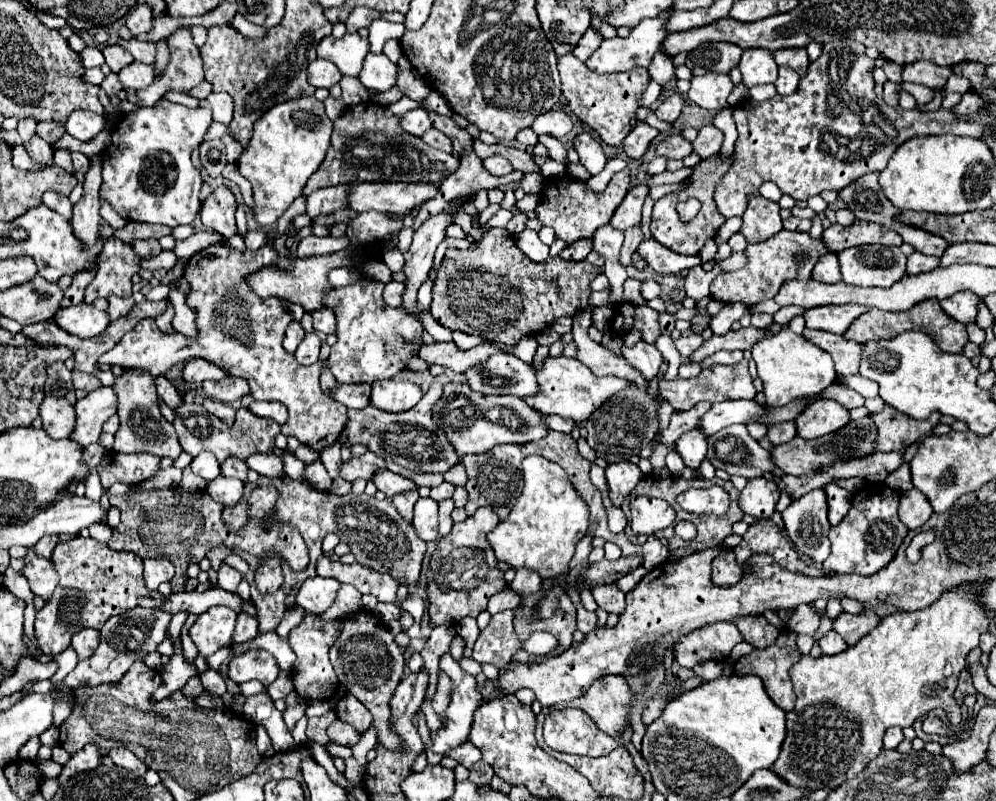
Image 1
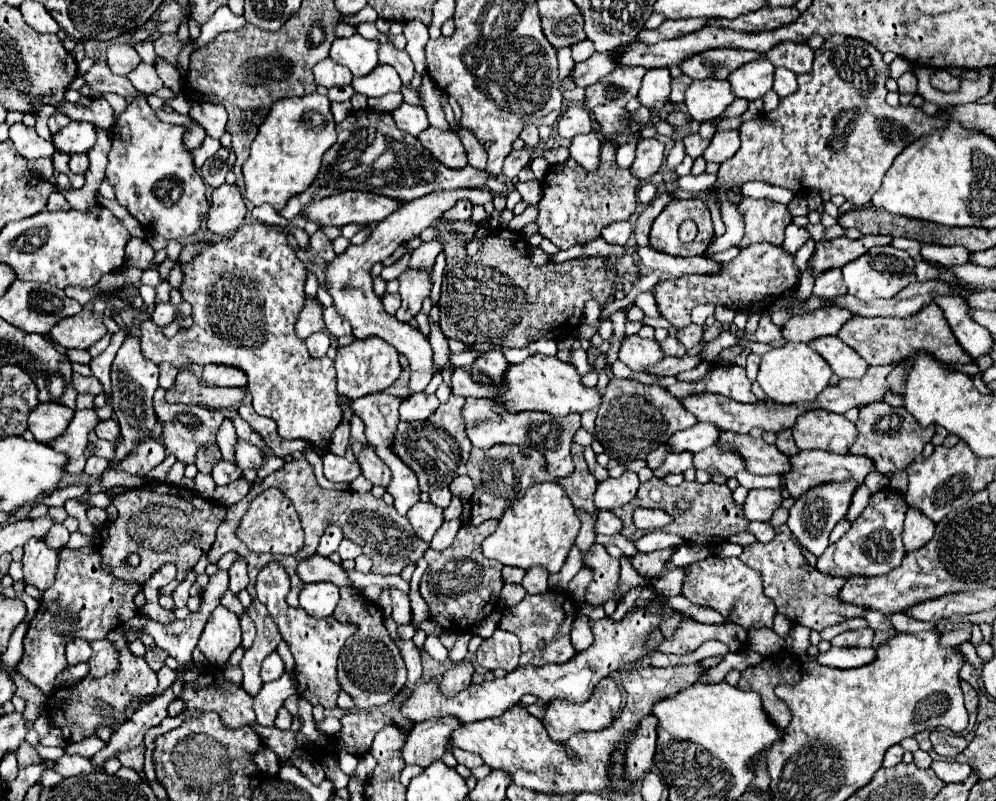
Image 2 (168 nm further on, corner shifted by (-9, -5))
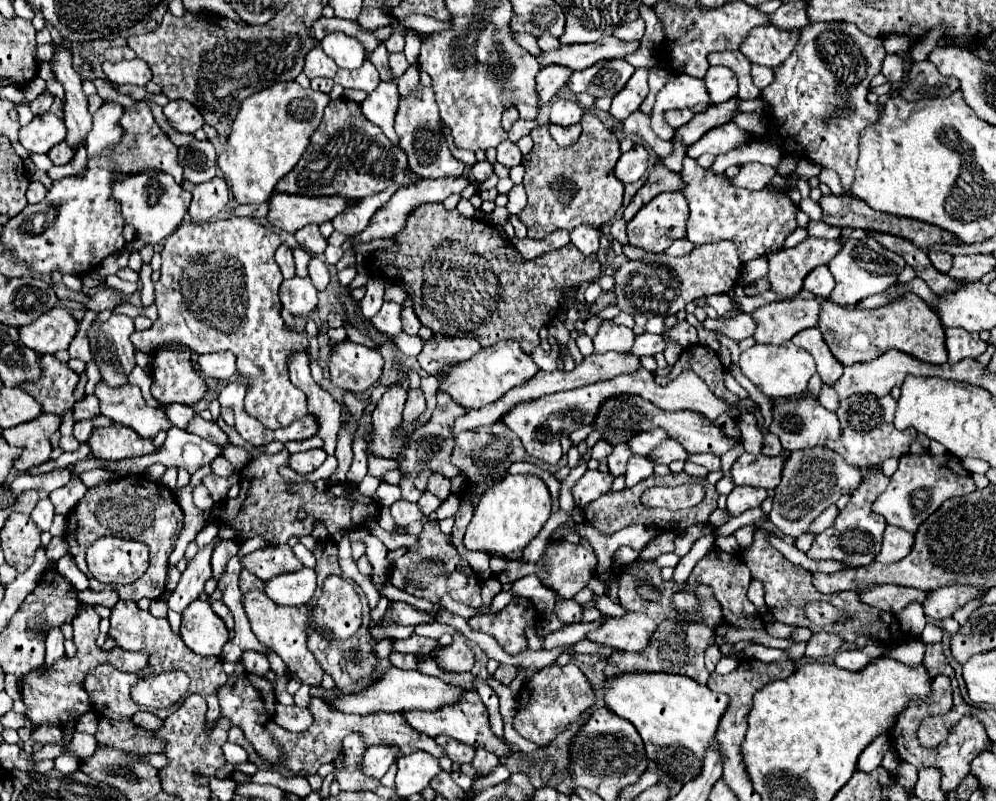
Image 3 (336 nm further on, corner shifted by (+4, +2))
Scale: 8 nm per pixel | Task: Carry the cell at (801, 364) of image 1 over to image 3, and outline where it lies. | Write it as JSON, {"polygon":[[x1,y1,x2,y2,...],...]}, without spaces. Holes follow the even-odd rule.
{"polygon":[[782,343,782,345,754,345,748,351,742,351,740,355,740,369,742,373,766,395,766,397,792,397,806,393,806,385,810,377,816,373,814,359,806,349,796,347,794,343]]}

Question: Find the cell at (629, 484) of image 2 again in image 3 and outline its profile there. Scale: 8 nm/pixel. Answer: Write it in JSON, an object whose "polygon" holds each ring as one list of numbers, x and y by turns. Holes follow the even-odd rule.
{"polygon":[[588,469,572,489,576,507,584,509,596,497,602,497,604,493,608,493,612,487,612,481,614,481,614,477,608,471,604,473,604,471,590,471]]}

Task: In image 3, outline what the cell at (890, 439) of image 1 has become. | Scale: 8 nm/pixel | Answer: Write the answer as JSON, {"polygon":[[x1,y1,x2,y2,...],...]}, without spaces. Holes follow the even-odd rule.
{"polygon":[[856,395,840,401,836,415,842,425,842,435,838,441,828,441,828,447,850,461,850,465,858,465,858,469,882,465,882,461,886,461,888,457,902,457,904,453,908,453,910,443,916,439,916,429,898,431,894,427,894,411,896,401,890,395]]}

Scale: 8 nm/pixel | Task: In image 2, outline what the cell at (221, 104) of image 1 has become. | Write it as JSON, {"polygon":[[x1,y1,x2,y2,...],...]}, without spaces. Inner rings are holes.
{"polygon":[[193,102,189,110,189,118,205,128,205,132,213,138,221,138,227,124,227,112,219,104,207,102]]}

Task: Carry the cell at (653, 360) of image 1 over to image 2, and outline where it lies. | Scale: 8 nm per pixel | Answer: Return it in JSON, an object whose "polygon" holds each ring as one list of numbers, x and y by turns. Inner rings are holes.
{"polygon":[[627,336,619,350,619,360,635,372,643,372,647,366,657,364,663,352,655,340,645,340,641,336]]}

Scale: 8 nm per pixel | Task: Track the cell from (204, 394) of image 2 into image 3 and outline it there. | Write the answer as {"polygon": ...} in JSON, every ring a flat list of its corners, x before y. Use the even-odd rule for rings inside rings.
{"polygon":[[160,349,152,355,152,363,152,397,160,405,194,405,208,395,206,381,190,367,188,351]]}

